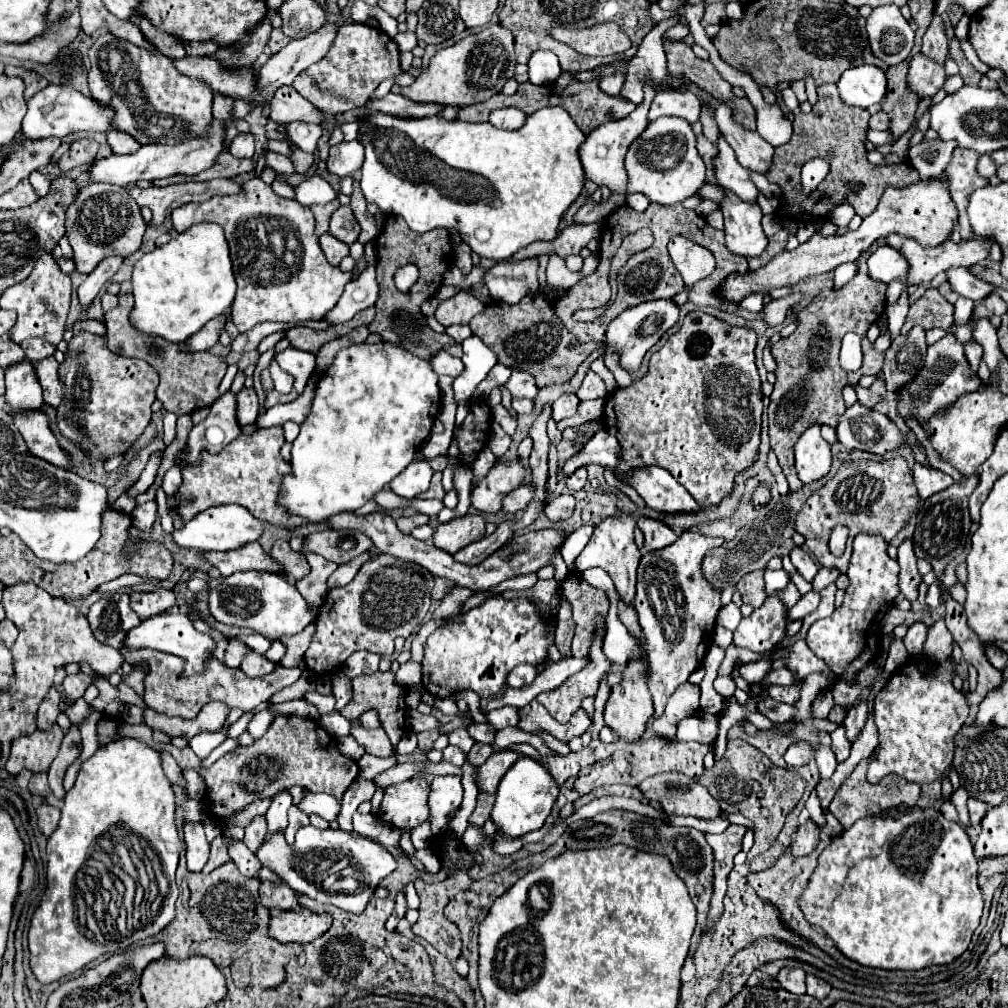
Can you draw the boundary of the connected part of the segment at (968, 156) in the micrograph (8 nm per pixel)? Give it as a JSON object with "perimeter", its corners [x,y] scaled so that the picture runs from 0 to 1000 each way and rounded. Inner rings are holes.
{"perimeter":[[[948,147],[946,155],[940,163],[940,167],[937,169],[937,175],[940,177],[942,183],[942,194],[948,200],[950,212],[952,212],[952,234],[954,238],[966,238],[966,230],[964,224],[960,220],[960,212],[958,212],[958,200],[962,196],[962,192],[968,187],[974,187],[980,183],[980,177],[974,177],[968,169],[972,153],[966,149],[958,149],[958,147]]]}

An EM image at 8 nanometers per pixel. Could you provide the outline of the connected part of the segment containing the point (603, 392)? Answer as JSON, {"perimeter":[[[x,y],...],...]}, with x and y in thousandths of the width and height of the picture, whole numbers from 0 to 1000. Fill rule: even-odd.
{"perimeter":[[[583,367],[583,371],[581,371],[581,375],[579,375],[577,383],[575,383],[575,385],[573,385],[573,389],[571,389],[571,393],[573,393],[575,397],[601,395],[601,393],[603,393],[603,387],[601,387],[601,383],[599,383],[597,375],[595,375],[593,371],[589,371],[587,367]]]}

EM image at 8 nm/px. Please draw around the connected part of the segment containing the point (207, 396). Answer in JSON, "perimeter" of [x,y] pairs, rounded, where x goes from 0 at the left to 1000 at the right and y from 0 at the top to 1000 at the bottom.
{"perimeter":[[[119,294],[117,304],[103,312],[103,319],[107,325],[107,345],[119,353],[141,355],[157,369],[159,381],[155,387],[155,395],[163,401],[165,409],[173,409],[175,413],[181,413],[181,411],[190,411],[194,407],[210,403],[210,399],[214,399],[214,395],[218,393],[216,383],[218,383],[218,377],[226,365],[224,357],[212,353],[208,349],[185,351],[185,349],[177,347],[177,341],[165,339],[161,335],[155,335],[155,333],[139,331],[127,319],[131,300],[133,300],[131,294]]]}

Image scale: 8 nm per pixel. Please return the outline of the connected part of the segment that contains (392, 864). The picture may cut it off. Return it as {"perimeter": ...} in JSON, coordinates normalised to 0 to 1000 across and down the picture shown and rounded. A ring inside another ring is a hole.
{"perimeter":[[[302,819],[296,823],[294,827],[294,837],[288,841],[282,833],[280,827],[272,827],[264,831],[264,835],[258,839],[258,843],[254,845],[254,849],[258,851],[258,855],[266,855],[268,861],[296,887],[304,887],[306,891],[317,895],[317,897],[329,897],[337,903],[349,905],[349,907],[359,907],[359,903],[363,901],[367,889],[371,887],[371,881],[395,861],[393,851],[375,835],[355,829],[351,825],[341,825],[341,823],[315,823],[312,819]],[[329,843],[335,847],[341,847],[345,851],[353,853],[353,863],[359,867],[361,875],[357,875],[355,883],[351,887],[341,887],[341,885],[325,885],[321,883],[317,877],[321,877],[321,873],[329,867],[327,863],[331,861],[329,857]]]}

